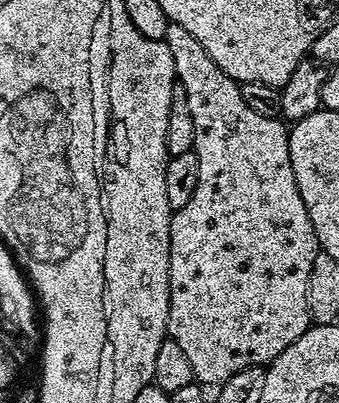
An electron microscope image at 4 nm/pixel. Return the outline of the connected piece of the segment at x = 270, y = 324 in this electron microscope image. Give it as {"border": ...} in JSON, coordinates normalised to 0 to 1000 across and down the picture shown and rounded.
{"border":[[[499,60],[481,102],[490,107],[490,117],[501,117],[501,136],[513,136],[519,196],[528,211],[549,226],[549,256],[560,256],[560,295],[572,295],[572,355],[566,357],[566,367],[584,385],[584,464],[572,464],[572,484],[560,484],[560,504],[549,504],[549,514],[537,514],[510,526],[507,551],[501,553],[501,752],[496,754],[493,834],[513,851],[525,851],[525,861],[537,861],[537,873],[549,878],[549,891],[560,901],[560,911],[572,911],[572,938],[593,958],[617,960],[614,955],[628,955],[628,960],[646,960],[658,955],[661,948],[678,943],[702,921],[735,916],[743,906],[788,908],[823,876],[844,871],[844,861],[855,861],[855,851],[867,851],[867,841],[879,841],[912,816],[909,705],[914,702],[914,672],[926,663],[926,643],[938,625],[932,576],[926,573],[926,553],[903,524],[903,504],[891,504],[891,484],[879,474],[879,454],[867,444],[867,414],[855,404],[850,320],[844,318],[841,303],[808,290],[755,283],[755,278],[726,258],[726,246],[714,246],[714,226],[699,201],[678,196],[678,186],[667,186],[667,176],[655,176],[655,166],[643,166],[631,156],[631,146],[619,146],[619,136],[608,136],[608,117],[596,117],[596,107],[584,107],[584,97],[572,97],[572,87],[560,87],[560,77],[549,77],[549,67],[525,67],[522,62]]]}

